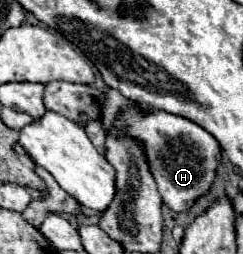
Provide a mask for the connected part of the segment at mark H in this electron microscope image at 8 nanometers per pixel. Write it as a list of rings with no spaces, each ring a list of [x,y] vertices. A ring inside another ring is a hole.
[[[129,105],[113,119],[111,135],[141,139],[149,171],[157,181],[163,203],[171,211],[187,211],[201,195],[211,189],[215,181],[215,171],[221,161],[221,147],[211,133],[185,117],[147,105]]]

